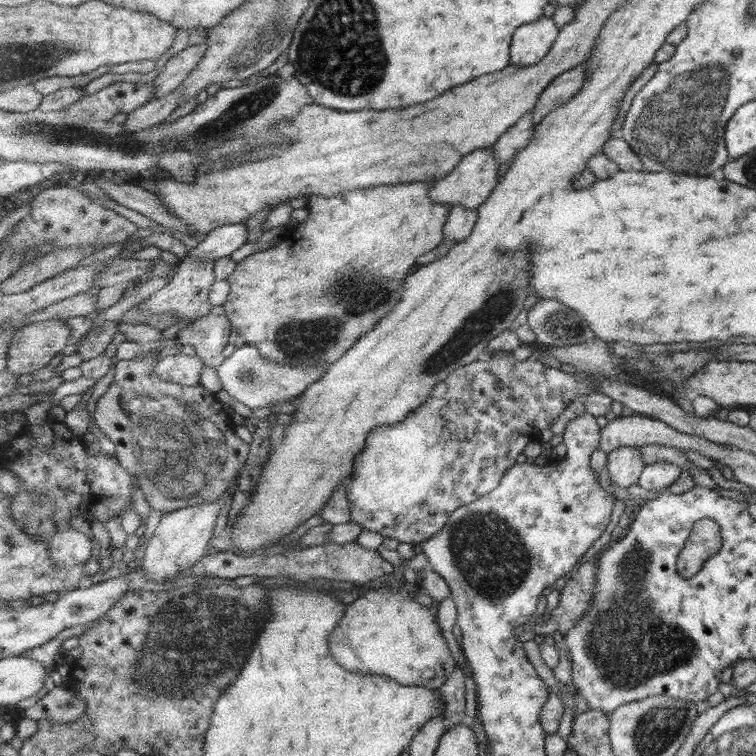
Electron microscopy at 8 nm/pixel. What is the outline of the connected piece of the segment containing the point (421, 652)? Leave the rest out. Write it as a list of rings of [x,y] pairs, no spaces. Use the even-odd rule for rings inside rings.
[[[372,589],[348,605],[340,626],[332,634],[332,652],[350,672],[380,674],[406,686],[440,690],[460,666],[443,636],[438,612],[438,607],[426,607],[406,592]]]

